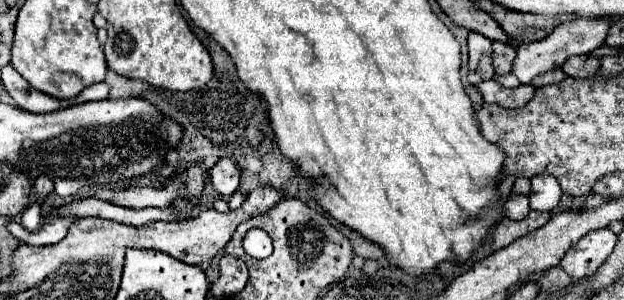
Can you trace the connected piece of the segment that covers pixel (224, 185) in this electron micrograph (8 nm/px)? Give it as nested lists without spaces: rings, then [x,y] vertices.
[[[221,157],[211,169],[209,169],[211,185],[221,195],[233,195],[239,187],[239,169],[229,157]]]

